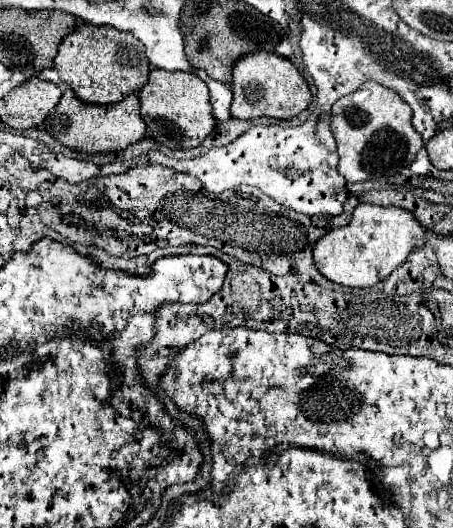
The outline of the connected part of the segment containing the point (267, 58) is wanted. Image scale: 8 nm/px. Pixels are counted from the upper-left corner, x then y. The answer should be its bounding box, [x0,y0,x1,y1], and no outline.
[231,53,311,119]

